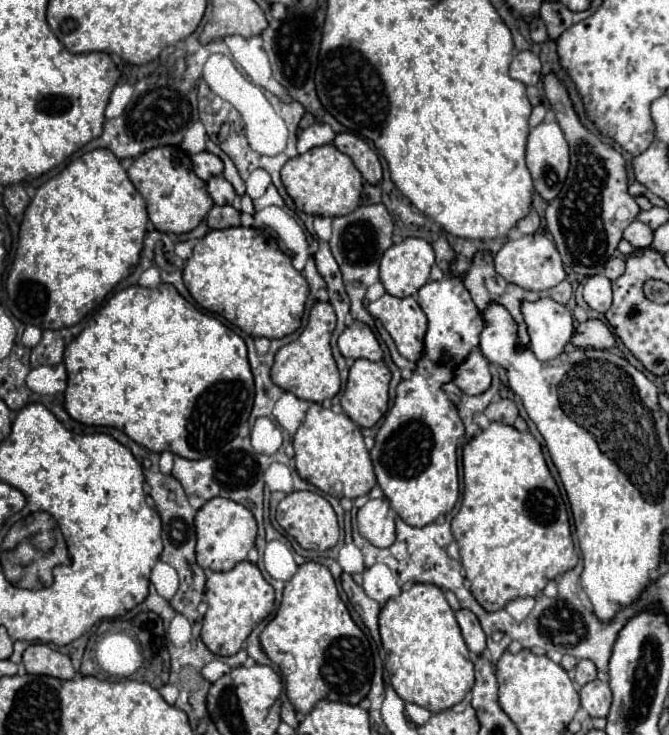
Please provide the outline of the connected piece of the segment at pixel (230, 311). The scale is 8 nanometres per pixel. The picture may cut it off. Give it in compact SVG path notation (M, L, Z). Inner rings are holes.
M228 227L210 231L206 237L198 239L192 257L184 265L184 285L202 309L224 317L252 337L266 339L280 339L294 333L300 327L308 297L304 275L292 267L292 259L278 247L278 241L266 229L258 227Z

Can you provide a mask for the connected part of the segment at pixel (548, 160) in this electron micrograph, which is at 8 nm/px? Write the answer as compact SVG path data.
M544 121L530 129L526 165L534 177L534 189L550 203L562 189L568 173L568 143L556 121Z

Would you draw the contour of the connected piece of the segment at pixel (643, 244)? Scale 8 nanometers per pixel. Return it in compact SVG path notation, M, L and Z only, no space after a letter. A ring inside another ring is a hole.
M632 221L624 231L624 239L636 249L648 249L652 245L652 231L642 221Z

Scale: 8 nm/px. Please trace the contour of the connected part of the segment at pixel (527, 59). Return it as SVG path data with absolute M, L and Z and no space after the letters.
M520 51L510 65L510 77L524 85L536 85L540 81L540 69L542 65L536 53Z

